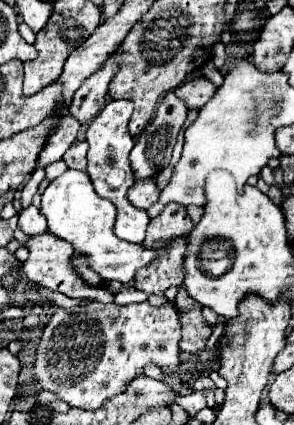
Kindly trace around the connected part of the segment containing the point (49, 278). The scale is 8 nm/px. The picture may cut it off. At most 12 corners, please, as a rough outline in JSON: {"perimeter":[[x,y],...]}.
{"perimeter":[[48,232],[30,236],[22,272],[68,298],[112,302],[88,286],[70,258],[74,248]]}

